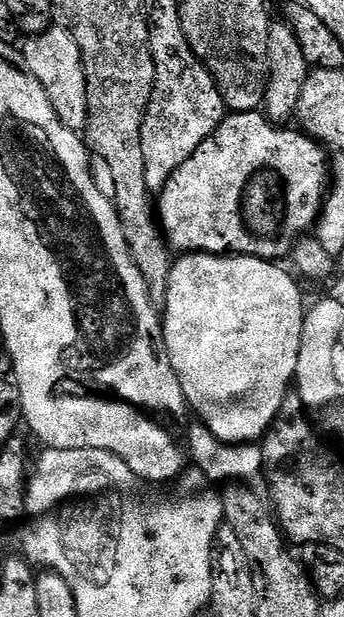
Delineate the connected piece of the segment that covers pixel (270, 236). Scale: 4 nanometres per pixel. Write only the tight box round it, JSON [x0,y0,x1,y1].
[156,112,328,263]

